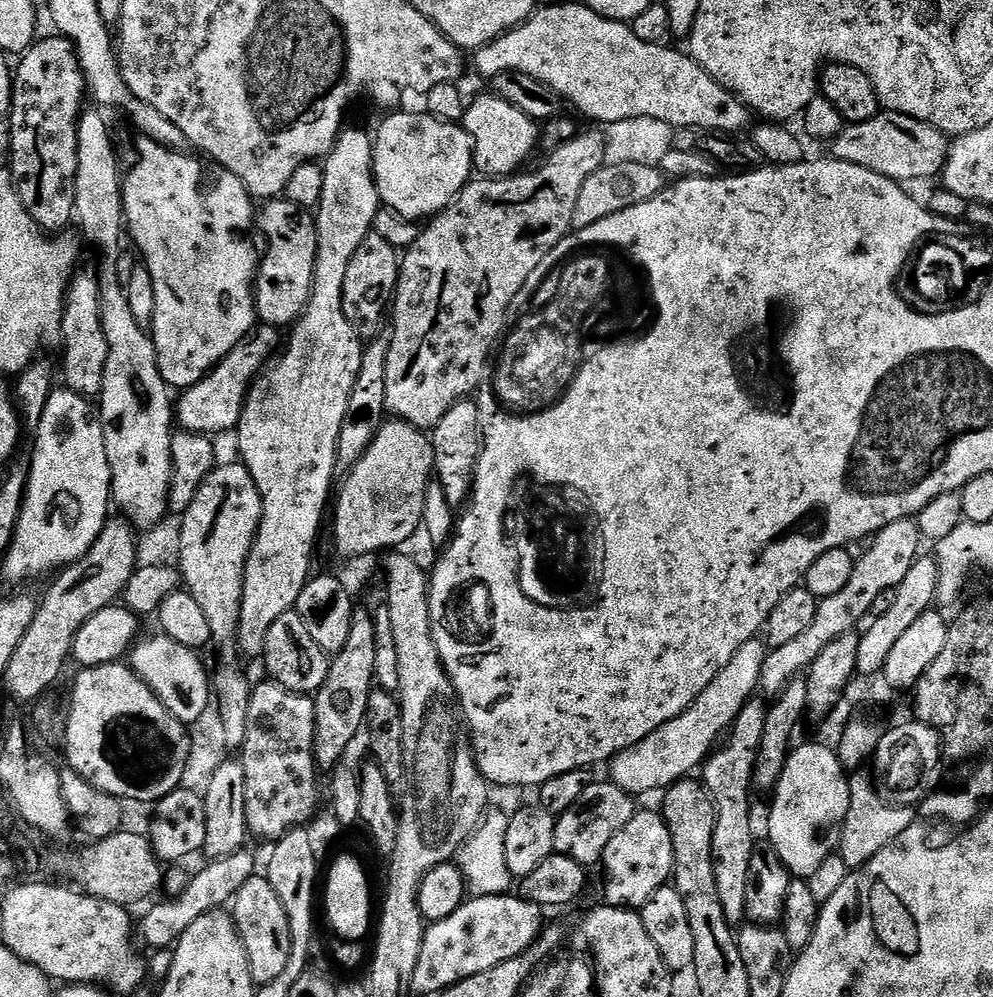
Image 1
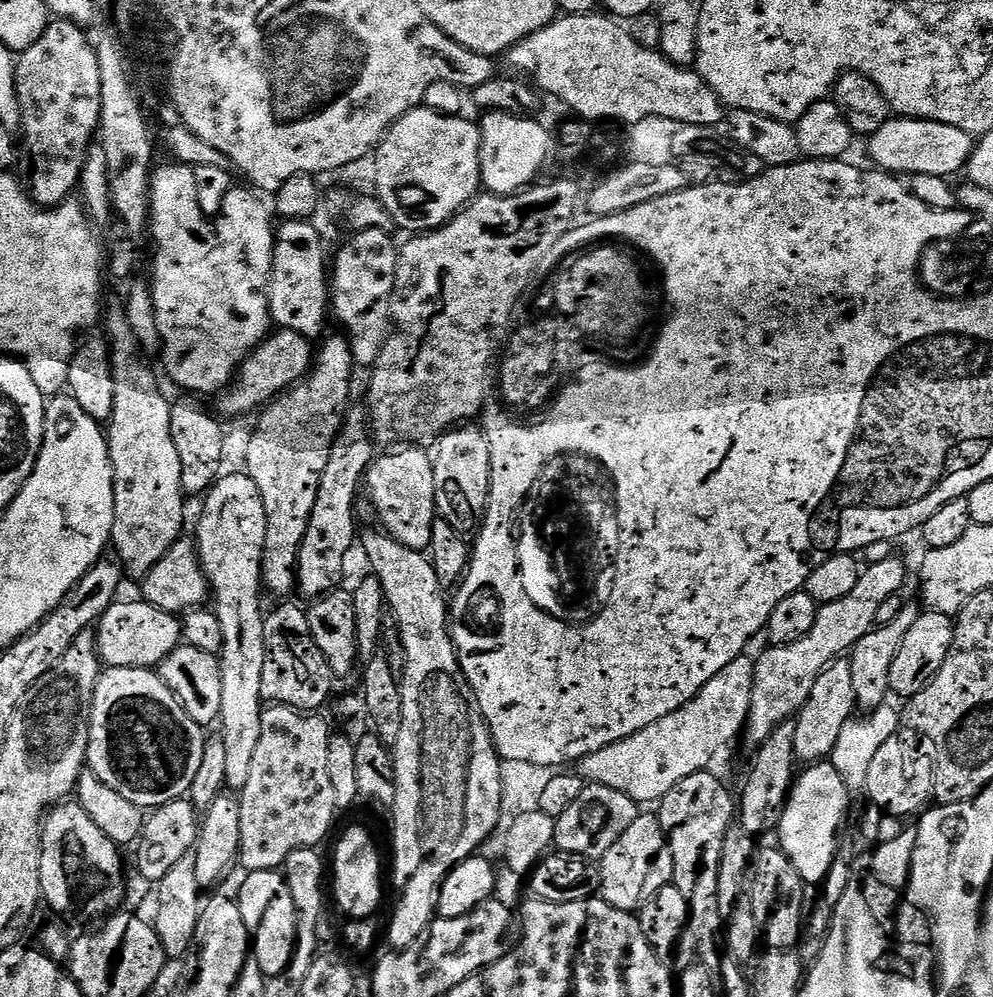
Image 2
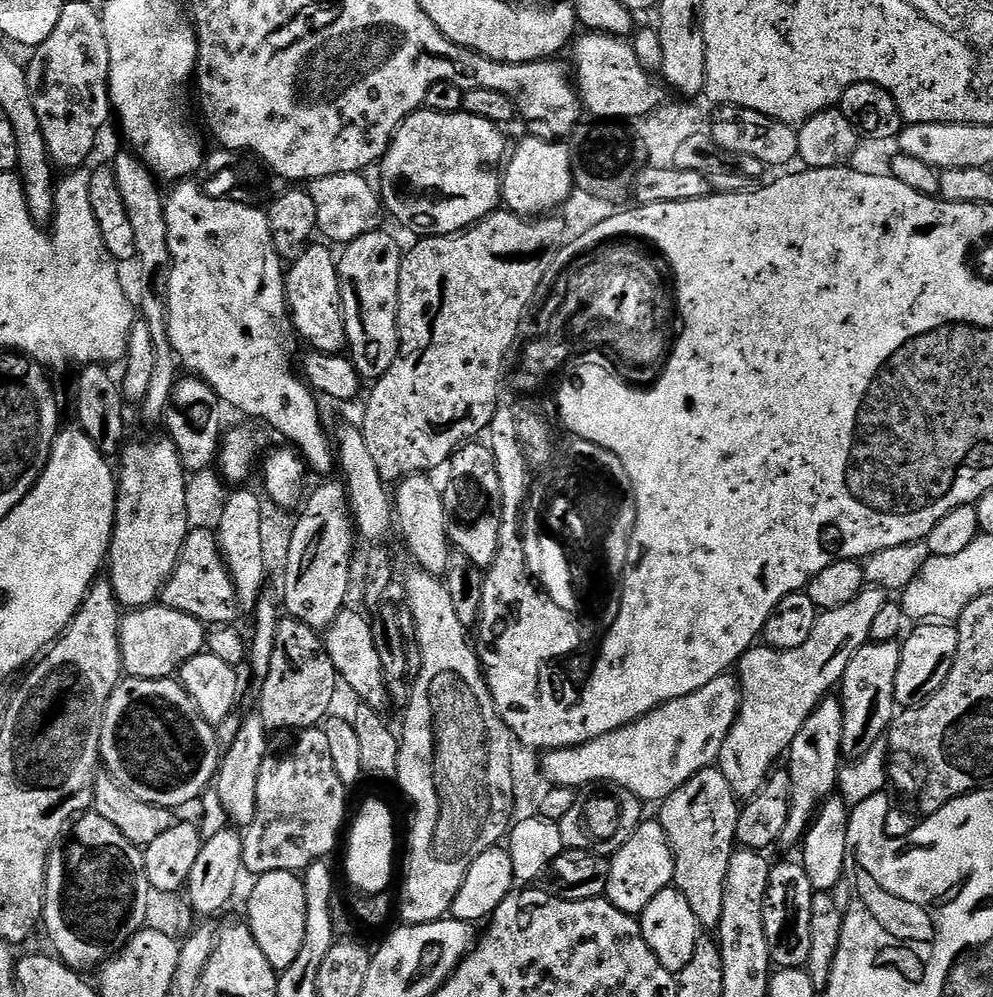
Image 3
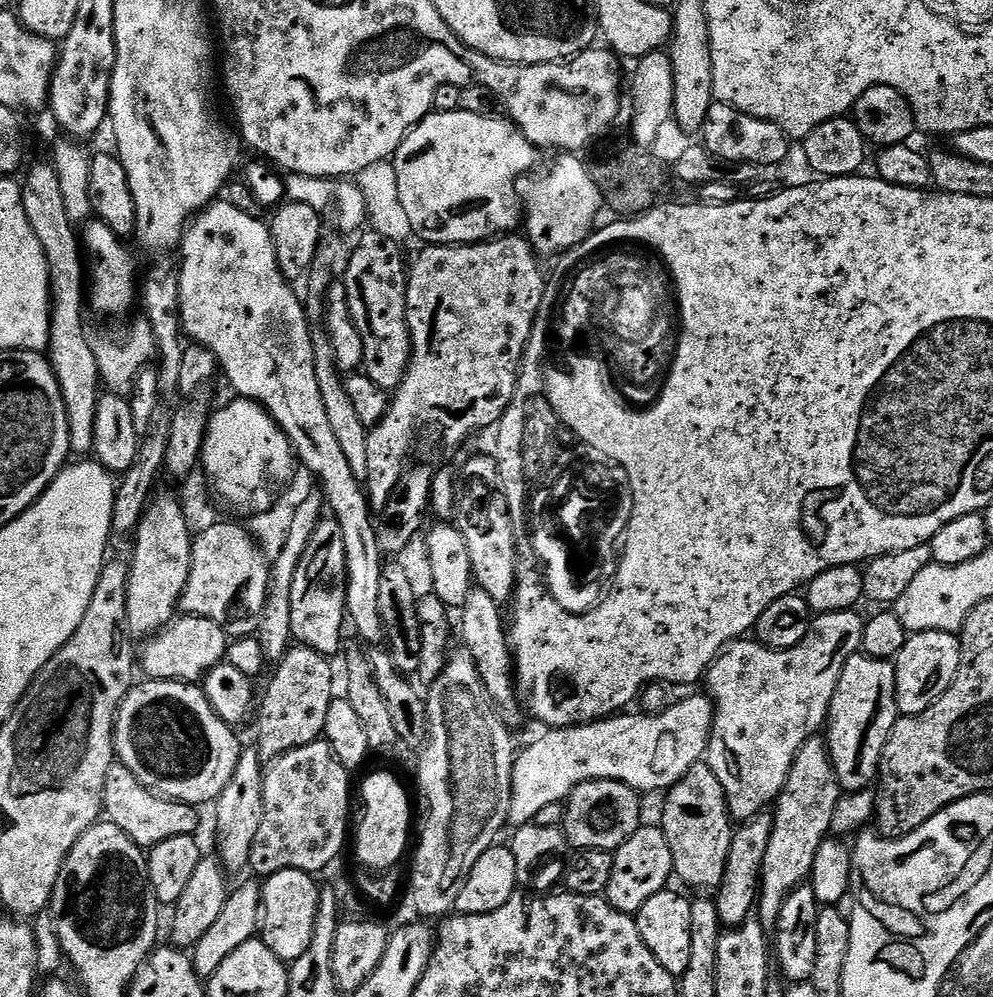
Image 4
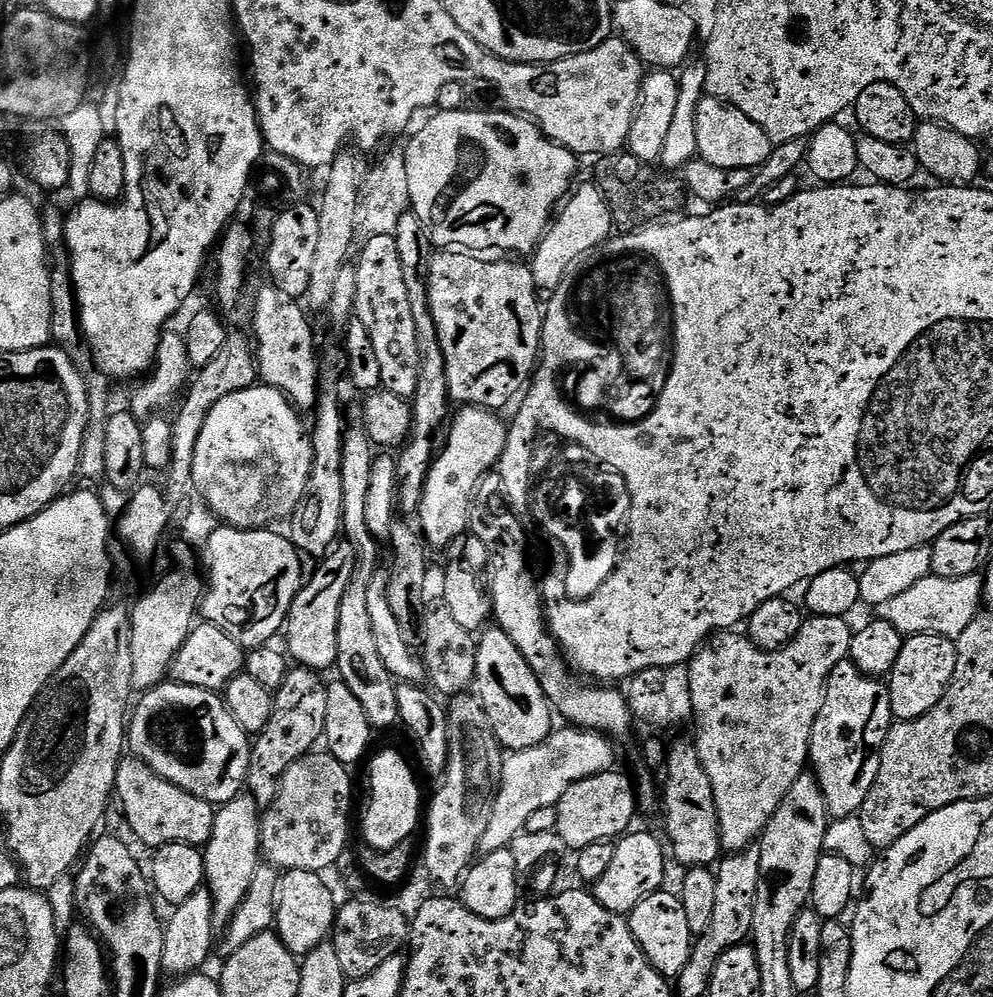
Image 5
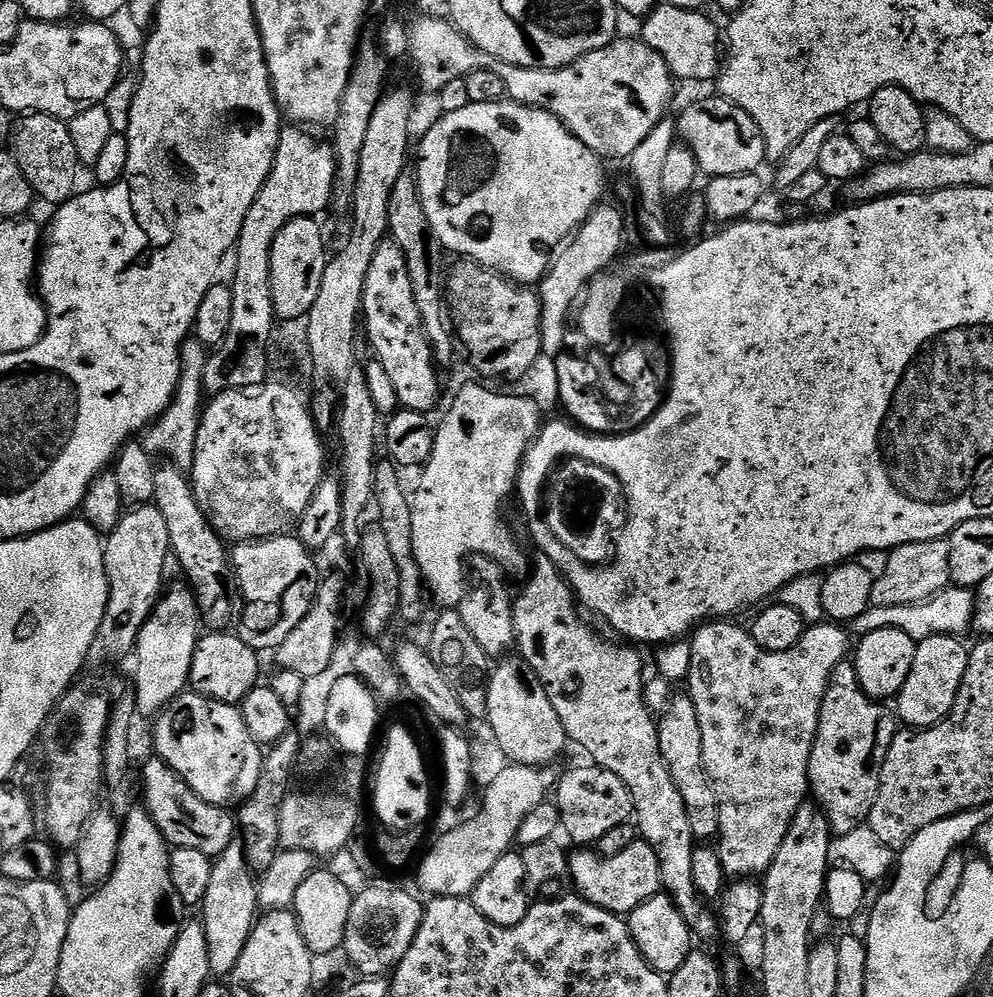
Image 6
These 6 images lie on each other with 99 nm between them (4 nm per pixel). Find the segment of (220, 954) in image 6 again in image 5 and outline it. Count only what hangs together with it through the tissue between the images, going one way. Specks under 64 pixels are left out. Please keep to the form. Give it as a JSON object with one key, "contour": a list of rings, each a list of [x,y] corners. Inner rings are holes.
{"contour":[[[251,794],[235,796],[230,802],[216,808],[214,818],[214,834],[210,834],[210,842],[205,844],[204,882],[214,904],[214,926],[217,930],[227,928],[234,918],[238,906],[242,906],[242,898],[250,890],[250,882],[254,882],[254,874],[259,870],[262,857],[260,854],[260,822],[262,810],[254,802]]]}

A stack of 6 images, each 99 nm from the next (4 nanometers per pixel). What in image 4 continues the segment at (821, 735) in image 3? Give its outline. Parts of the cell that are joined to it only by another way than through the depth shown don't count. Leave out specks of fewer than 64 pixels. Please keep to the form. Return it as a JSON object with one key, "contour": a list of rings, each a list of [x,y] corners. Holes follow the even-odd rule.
{"contour":[[[814,735],[798,750],[786,786],[774,805],[774,834],[770,834],[770,847],[762,862],[758,893],[758,919],[764,929],[775,929],[786,898],[811,877],[814,858],[832,832],[834,806],[838,806],[841,795],[827,739]]]}

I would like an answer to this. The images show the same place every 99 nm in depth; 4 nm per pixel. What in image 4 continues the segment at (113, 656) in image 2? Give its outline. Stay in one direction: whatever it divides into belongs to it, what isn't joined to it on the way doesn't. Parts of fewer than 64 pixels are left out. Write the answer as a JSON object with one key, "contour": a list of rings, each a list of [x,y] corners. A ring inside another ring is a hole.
{"contour":[[[177,615],[171,624],[147,637],[138,648],[138,668],[149,680],[181,680],[183,684],[203,681],[214,666],[225,663],[230,637],[210,618]]]}

